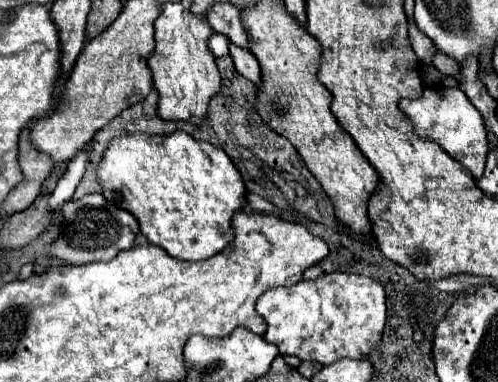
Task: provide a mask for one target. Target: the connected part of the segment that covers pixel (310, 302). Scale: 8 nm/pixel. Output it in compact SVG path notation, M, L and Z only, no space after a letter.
M346 272L324 274L316 280L300 280L290 288L270 288L258 298L258 304L256 304L258 314L268 324L264 340L276 344L280 354L292 354L292 356L298 356L300 360L320 362L322 366L328 366L344 356L346 358L366 356L382 336L384 322L386 322L384 308L386 308L384 286L378 280L360 276L360 274L346 274Z

